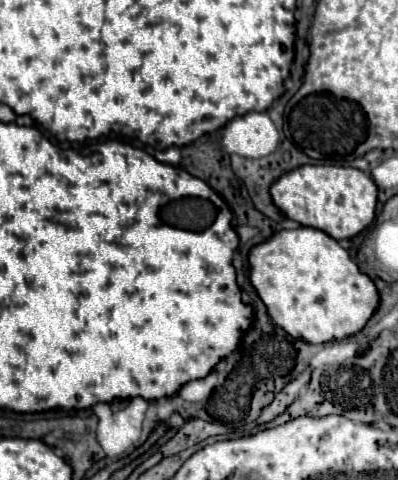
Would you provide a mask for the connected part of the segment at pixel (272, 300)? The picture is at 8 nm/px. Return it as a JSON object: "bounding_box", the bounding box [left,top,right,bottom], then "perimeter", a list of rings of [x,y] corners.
{"bounding_box":[250,228,380,344],"perimeter":[[[316,228],[282,230],[270,240],[250,250],[250,282],[258,290],[262,302],[268,306],[268,314],[276,326],[284,328],[290,336],[306,340],[308,344],[324,344],[330,340],[342,340],[360,332],[380,306],[380,294],[374,280],[360,272],[350,252],[342,248],[334,238]]]}

